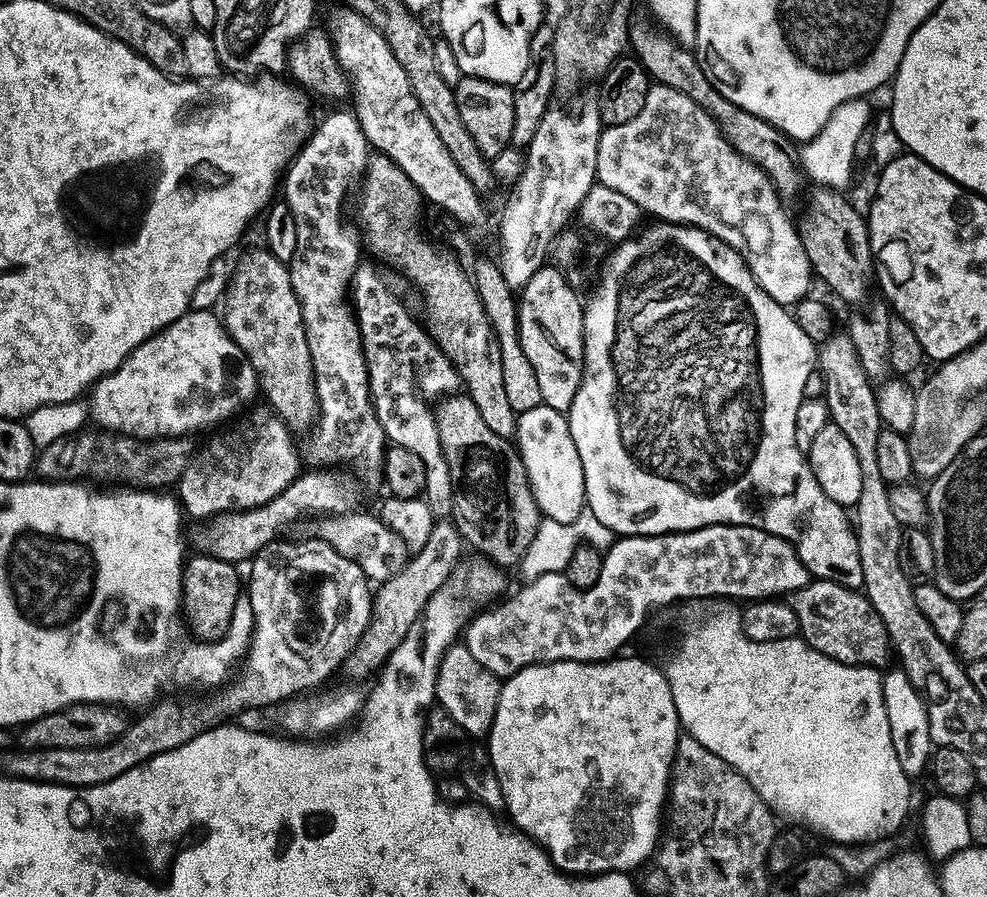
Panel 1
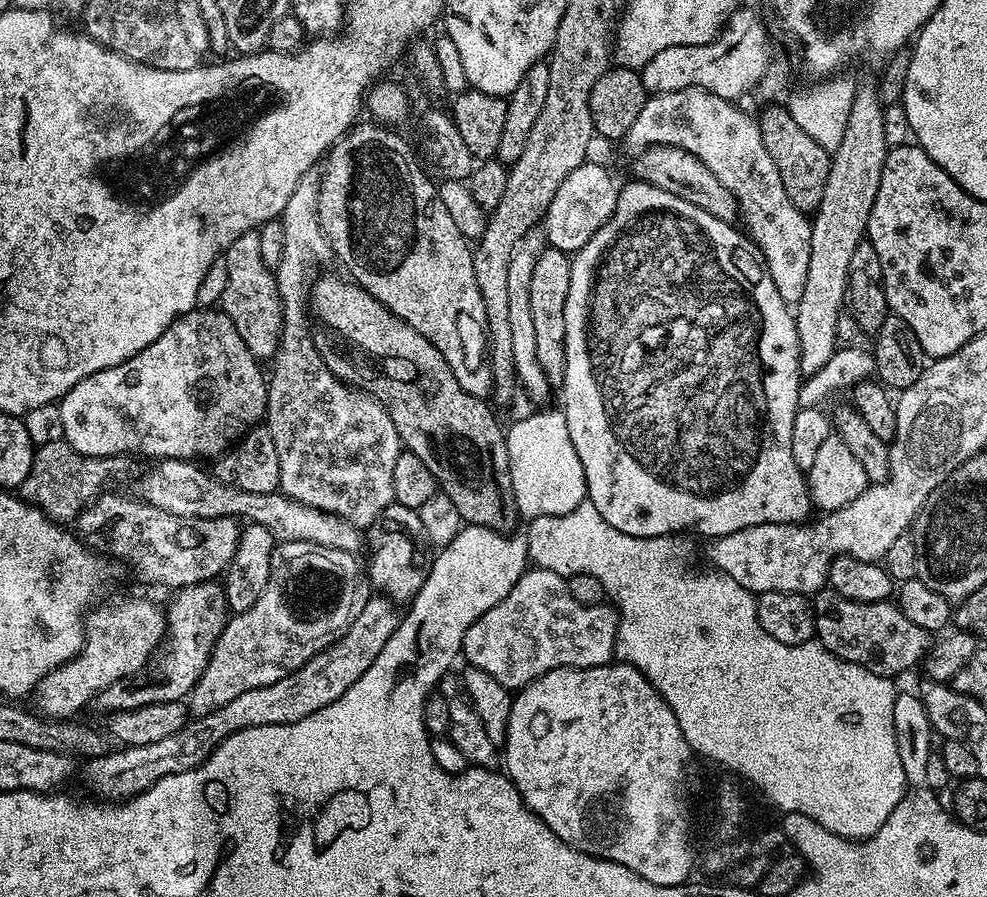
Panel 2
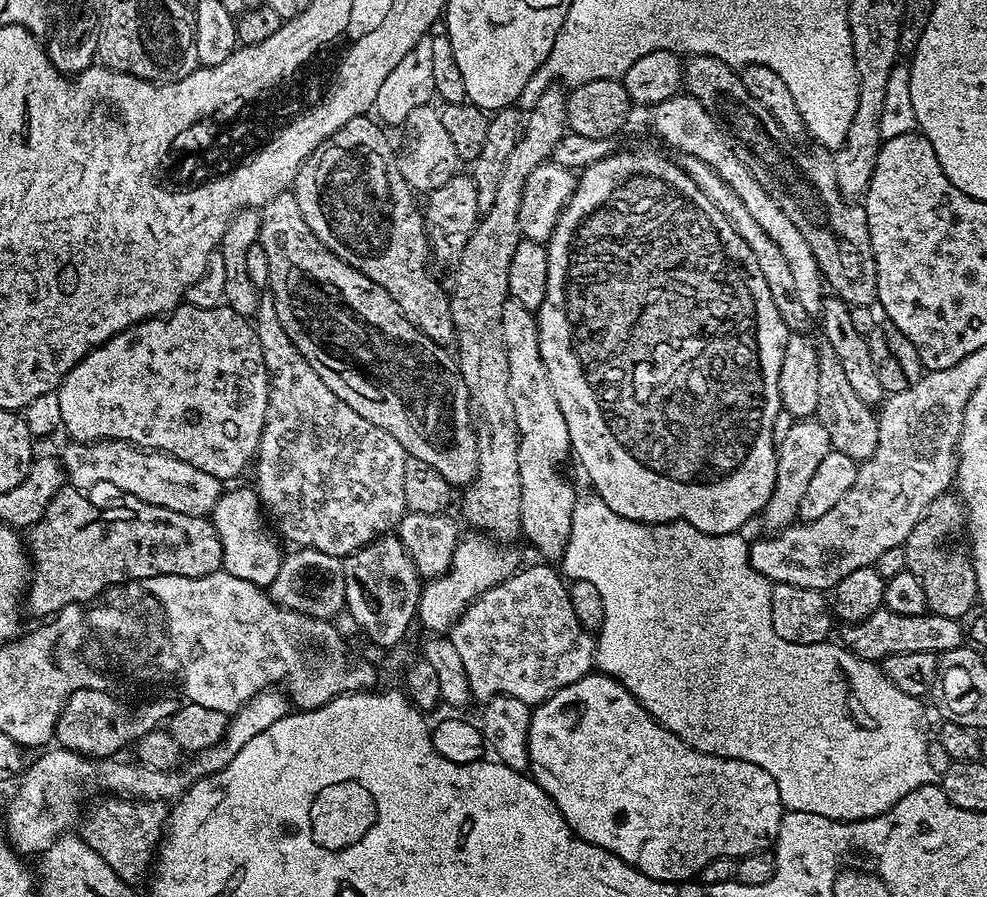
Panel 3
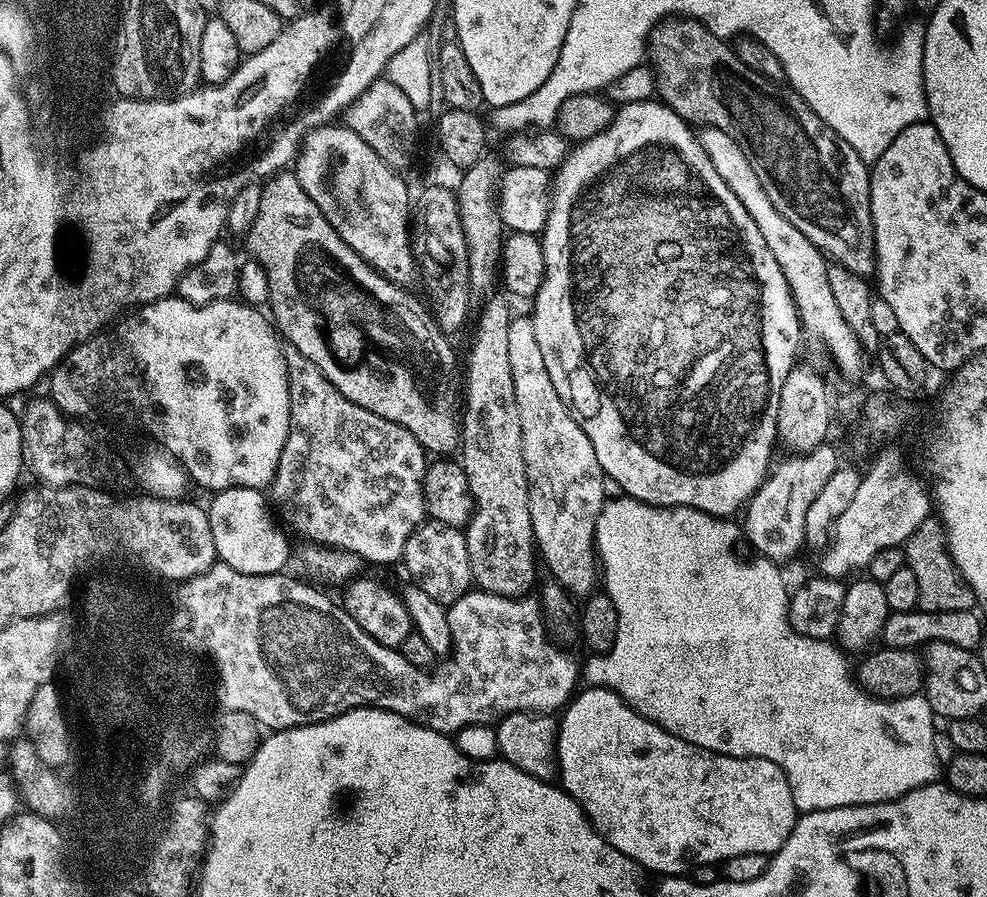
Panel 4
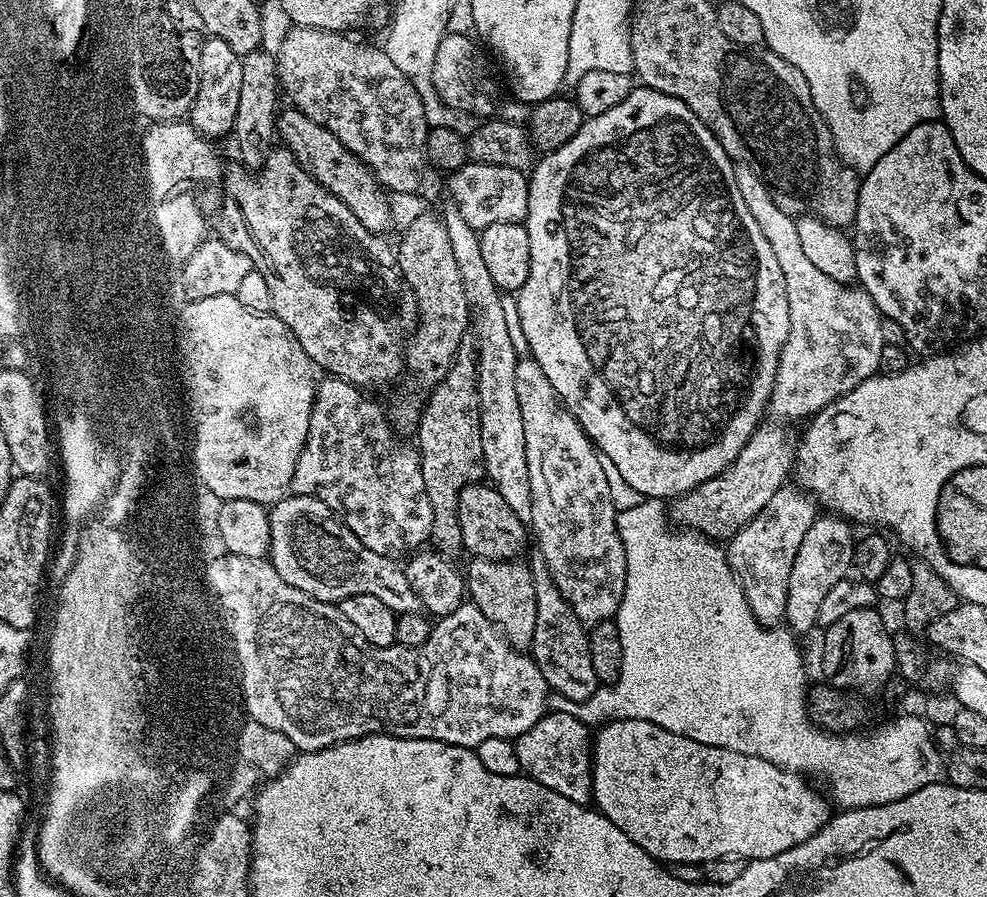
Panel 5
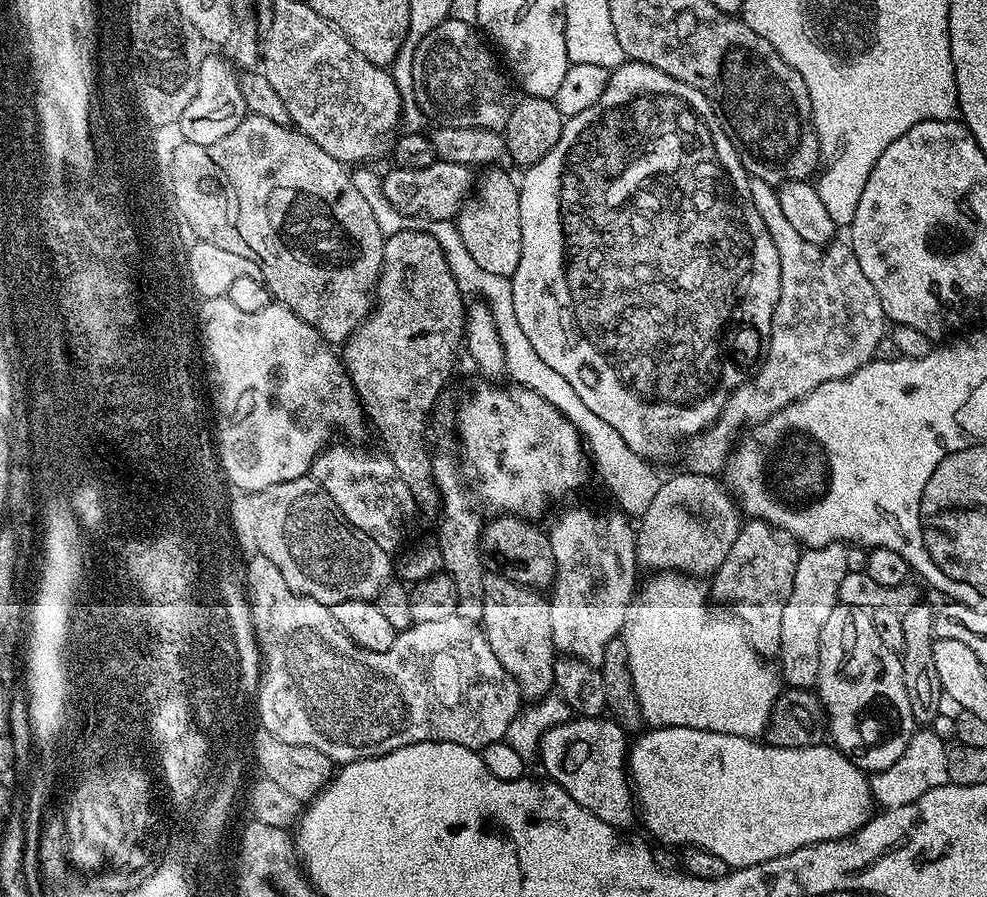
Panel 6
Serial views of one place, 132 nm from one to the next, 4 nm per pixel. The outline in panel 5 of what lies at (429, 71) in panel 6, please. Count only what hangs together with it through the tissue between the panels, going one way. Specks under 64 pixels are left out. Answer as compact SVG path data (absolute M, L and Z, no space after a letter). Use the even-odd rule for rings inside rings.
M447 33L443 36L434 57L434 90L438 90L441 102L454 110L469 112L477 118L492 118L502 104L500 88L479 47L481 45L475 39L463 37L462 34Z

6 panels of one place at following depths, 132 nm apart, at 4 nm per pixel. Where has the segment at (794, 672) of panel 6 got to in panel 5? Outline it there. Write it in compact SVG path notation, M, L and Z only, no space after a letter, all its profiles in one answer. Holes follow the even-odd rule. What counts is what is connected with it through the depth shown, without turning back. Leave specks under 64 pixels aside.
M820 514L806 530L802 546L798 546L798 555L794 558L794 570L790 570L790 586L786 598L784 620L793 633L808 632L817 627L818 606L826 598L830 586L845 579L852 568L853 525L844 517L835 514Z

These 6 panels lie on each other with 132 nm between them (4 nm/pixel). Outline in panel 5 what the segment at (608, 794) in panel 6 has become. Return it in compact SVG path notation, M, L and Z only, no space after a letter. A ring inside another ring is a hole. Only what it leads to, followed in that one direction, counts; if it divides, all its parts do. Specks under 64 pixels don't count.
M545 711L542 719L530 730L515 737L520 772L542 786L570 798L570 802L587 805L592 800L592 741L589 725L573 713Z

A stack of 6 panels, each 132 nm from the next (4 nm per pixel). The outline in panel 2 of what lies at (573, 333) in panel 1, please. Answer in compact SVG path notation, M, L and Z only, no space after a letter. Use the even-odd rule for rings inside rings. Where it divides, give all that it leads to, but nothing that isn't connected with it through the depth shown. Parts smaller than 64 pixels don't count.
M545 247L534 265L530 285L530 313L534 320L535 345L538 362L545 371L552 386L564 383L566 370L566 294L570 290L572 261L569 253L552 247Z

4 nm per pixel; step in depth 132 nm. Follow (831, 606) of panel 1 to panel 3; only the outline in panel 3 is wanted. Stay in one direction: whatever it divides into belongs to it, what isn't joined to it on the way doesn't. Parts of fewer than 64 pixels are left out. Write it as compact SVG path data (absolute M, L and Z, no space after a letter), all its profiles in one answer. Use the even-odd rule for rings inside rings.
M886 607L880 608L862 622L847 625L843 630L843 647L853 652L860 660L873 662L883 662L890 654L934 654L939 657L941 652L958 650L966 644L966 628L961 621L931 614L894 614Z

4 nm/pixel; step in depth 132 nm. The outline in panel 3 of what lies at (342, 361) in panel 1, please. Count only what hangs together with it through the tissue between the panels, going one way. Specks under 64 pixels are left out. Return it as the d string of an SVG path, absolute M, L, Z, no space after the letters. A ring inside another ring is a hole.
M272 295L260 296L260 307L256 324L258 347L264 357L269 377L280 388L296 391L296 396L303 407L320 412L324 420L302 420L297 415L294 430L280 444L280 436L272 422L265 423L260 433L260 454L254 461L256 482L254 489L260 497L265 509L272 511L280 532L297 549L312 548L327 556L347 558L353 552L369 547L379 532L387 528L395 529L401 518L406 515L404 495L402 494L402 474L404 473L405 452L393 439L389 439L388 454L384 456L385 433L371 424L367 415L355 412L348 400L340 400L337 396L328 396L328 387L320 381L318 374L312 369L300 349L282 330L282 322L276 320L274 298Z

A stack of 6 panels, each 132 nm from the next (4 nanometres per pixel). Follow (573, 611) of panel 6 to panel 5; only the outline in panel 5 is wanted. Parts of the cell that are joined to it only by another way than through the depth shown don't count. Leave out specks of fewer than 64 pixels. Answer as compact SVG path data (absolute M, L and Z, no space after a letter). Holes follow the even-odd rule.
M517 359L514 390L522 413L522 430L526 430L526 466L530 466L532 495L530 532L535 543L536 540L540 543L538 554L546 562L562 598L570 602L574 614L585 626L611 620L626 590L626 550L618 534L617 511L614 502L610 502L610 482L606 482L606 470L602 470L602 457L575 416L561 404L559 394L550 386L550 378L546 378L536 360Z

